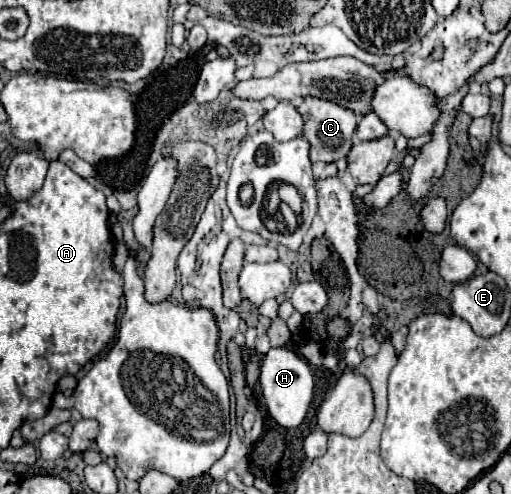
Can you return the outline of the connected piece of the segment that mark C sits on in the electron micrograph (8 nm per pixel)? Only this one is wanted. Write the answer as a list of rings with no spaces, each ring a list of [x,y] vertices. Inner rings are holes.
[[[305,97],[303,103],[297,107],[297,111],[303,115],[305,127],[303,137],[311,143],[311,161],[323,161],[323,163],[335,163],[341,157],[347,157],[351,145],[353,145],[353,133],[357,129],[357,115],[349,109],[343,109],[331,101],[323,101],[317,97]]]

